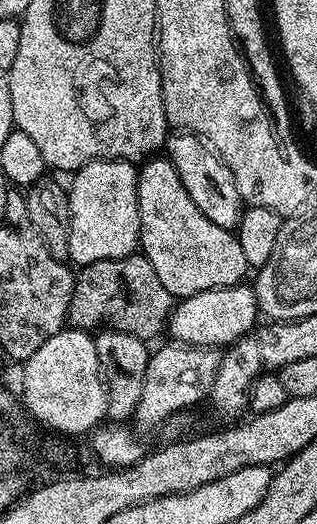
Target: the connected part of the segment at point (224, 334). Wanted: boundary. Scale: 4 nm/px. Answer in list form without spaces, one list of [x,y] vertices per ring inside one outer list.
[[[242,283],[203,291],[178,300],[167,329],[168,332],[173,332],[172,340],[183,345],[228,347],[245,334],[254,332],[258,324],[257,317],[259,318],[257,296],[248,284]]]

